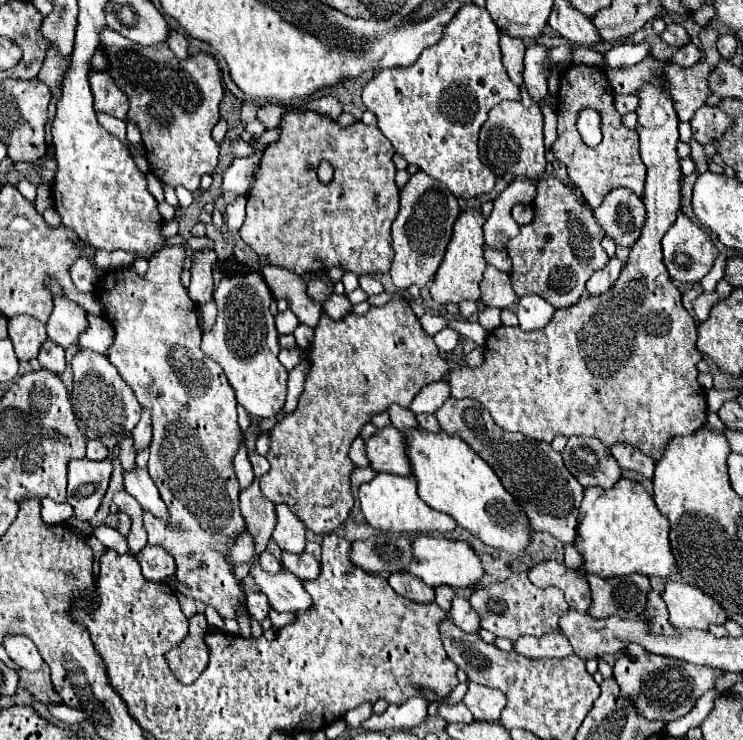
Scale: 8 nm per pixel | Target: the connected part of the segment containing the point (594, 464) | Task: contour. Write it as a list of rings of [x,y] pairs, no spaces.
[[[569,437],[561,457],[565,467],[583,487],[599,485],[603,489],[611,489],[621,475],[617,461],[609,453],[609,447],[593,437]]]

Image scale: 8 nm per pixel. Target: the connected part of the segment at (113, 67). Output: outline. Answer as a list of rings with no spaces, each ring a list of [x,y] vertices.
[[[109,27],[101,31],[101,47],[109,59],[107,71],[129,97],[127,121],[135,123],[143,135],[151,173],[167,187],[183,185],[189,191],[197,191],[201,177],[215,171],[219,157],[219,145],[211,137],[211,129],[219,121],[219,101],[223,97],[217,61],[207,53],[179,61],[165,43],[141,47]]]

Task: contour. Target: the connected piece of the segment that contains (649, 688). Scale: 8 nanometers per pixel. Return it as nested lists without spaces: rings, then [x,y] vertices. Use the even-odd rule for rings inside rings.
[[[635,643],[629,645],[627,651],[619,653],[613,671],[615,671],[615,679],[621,687],[621,693],[627,695],[635,703],[637,711],[647,719],[659,719],[659,721],[675,721],[675,719],[687,715],[693,709],[695,701],[703,693],[713,689],[715,679],[723,673],[719,669],[699,667],[699,665],[693,665],[687,661],[653,655]]]

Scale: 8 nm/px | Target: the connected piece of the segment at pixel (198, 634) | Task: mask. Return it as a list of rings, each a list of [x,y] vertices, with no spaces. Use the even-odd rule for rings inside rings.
[[[203,613],[193,615],[189,619],[189,635],[183,639],[179,647],[171,649],[165,655],[173,675],[185,685],[193,683],[209,663],[209,647],[205,645],[205,633],[207,633],[205,615]]]

